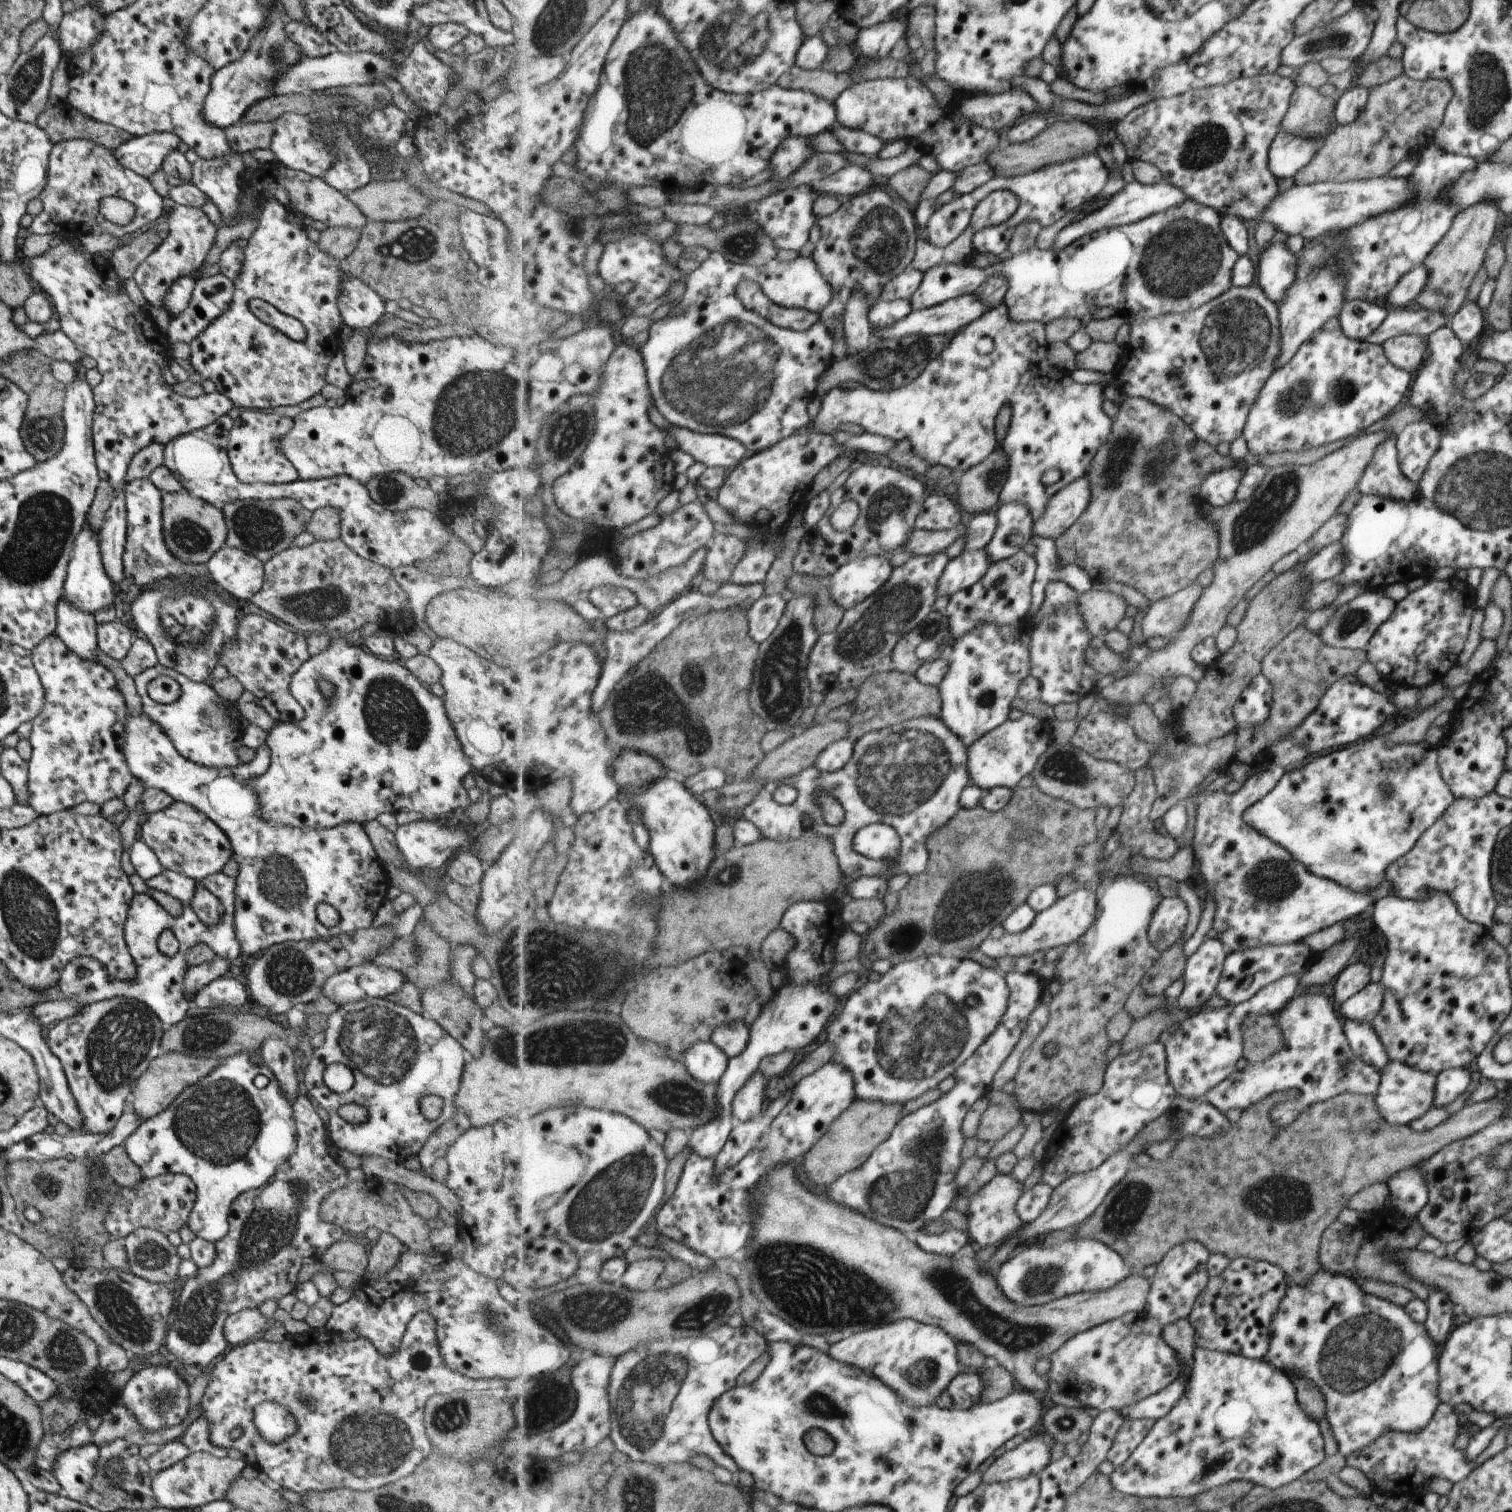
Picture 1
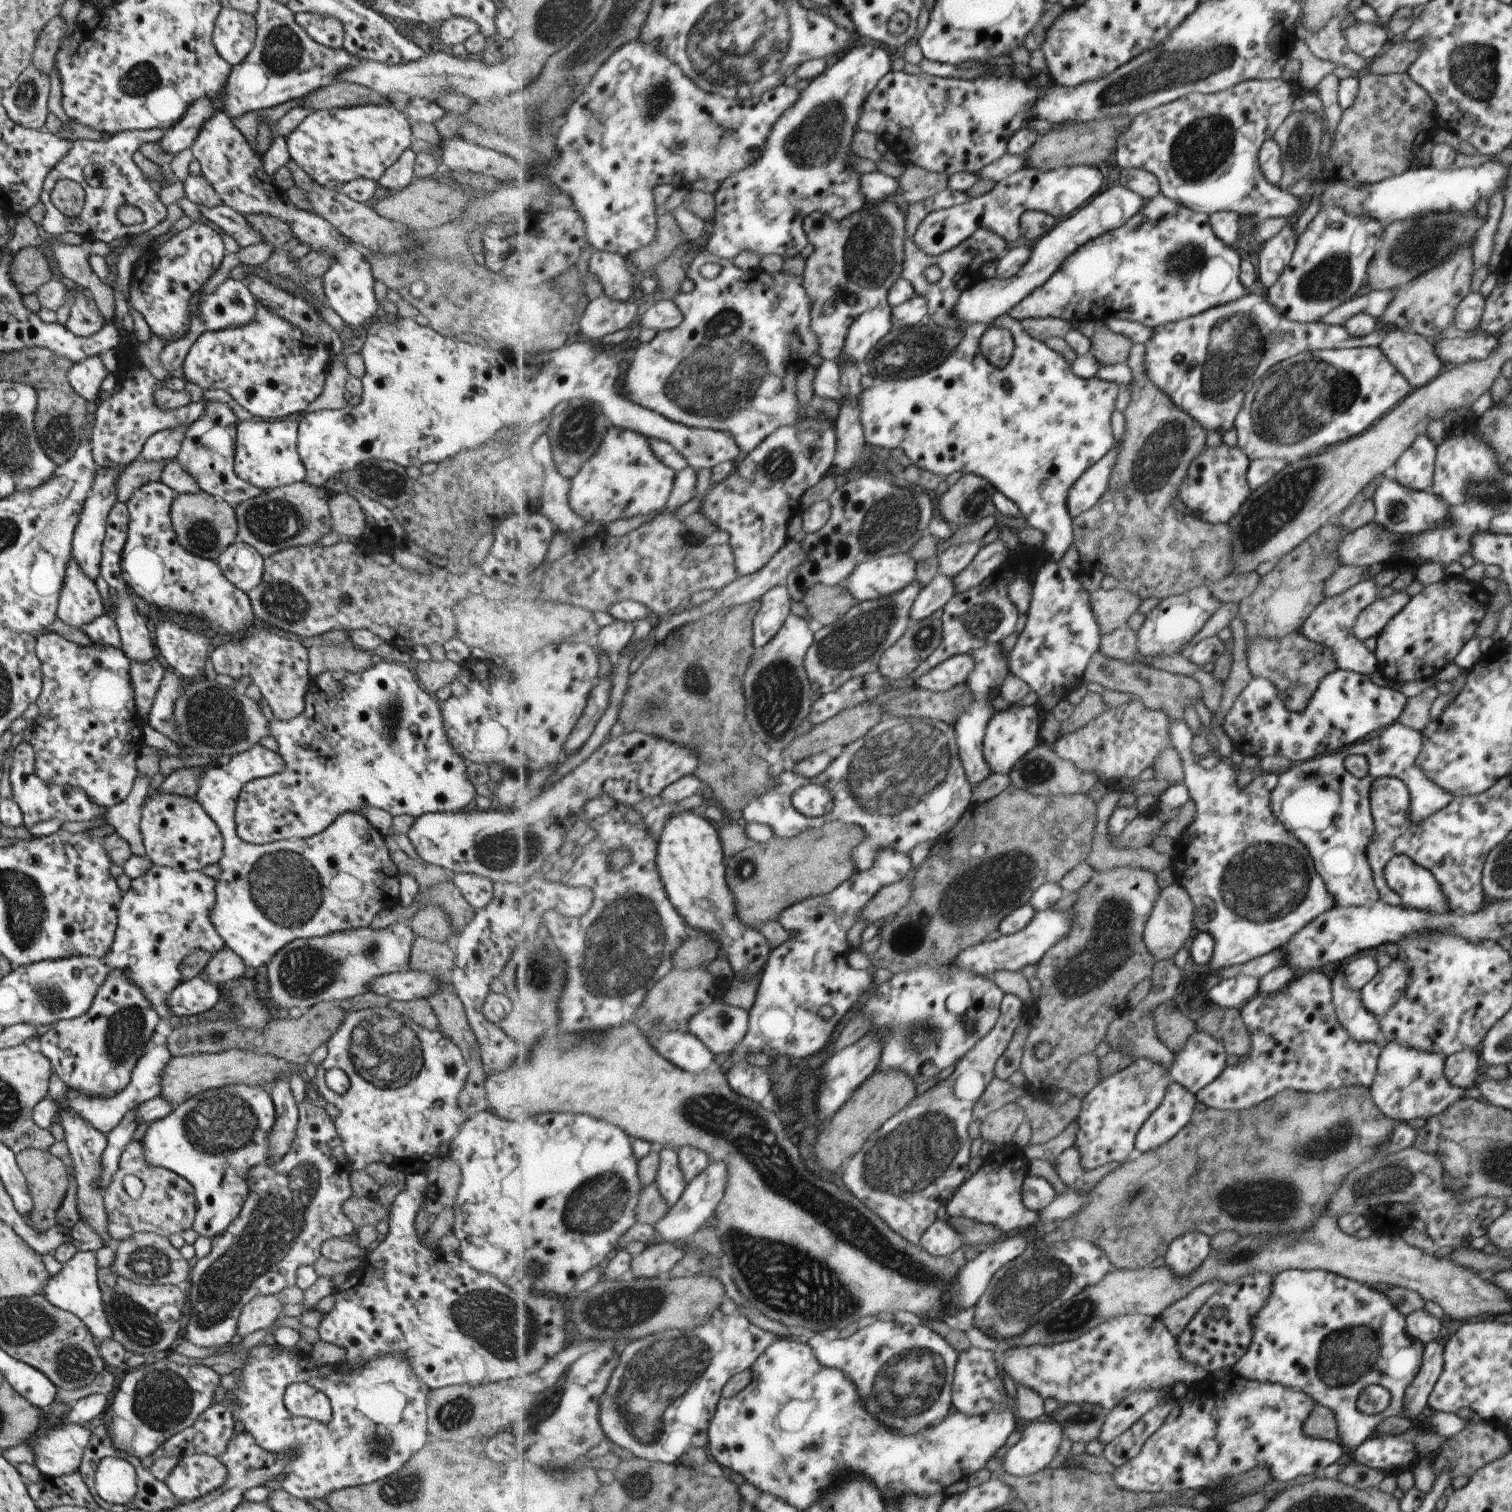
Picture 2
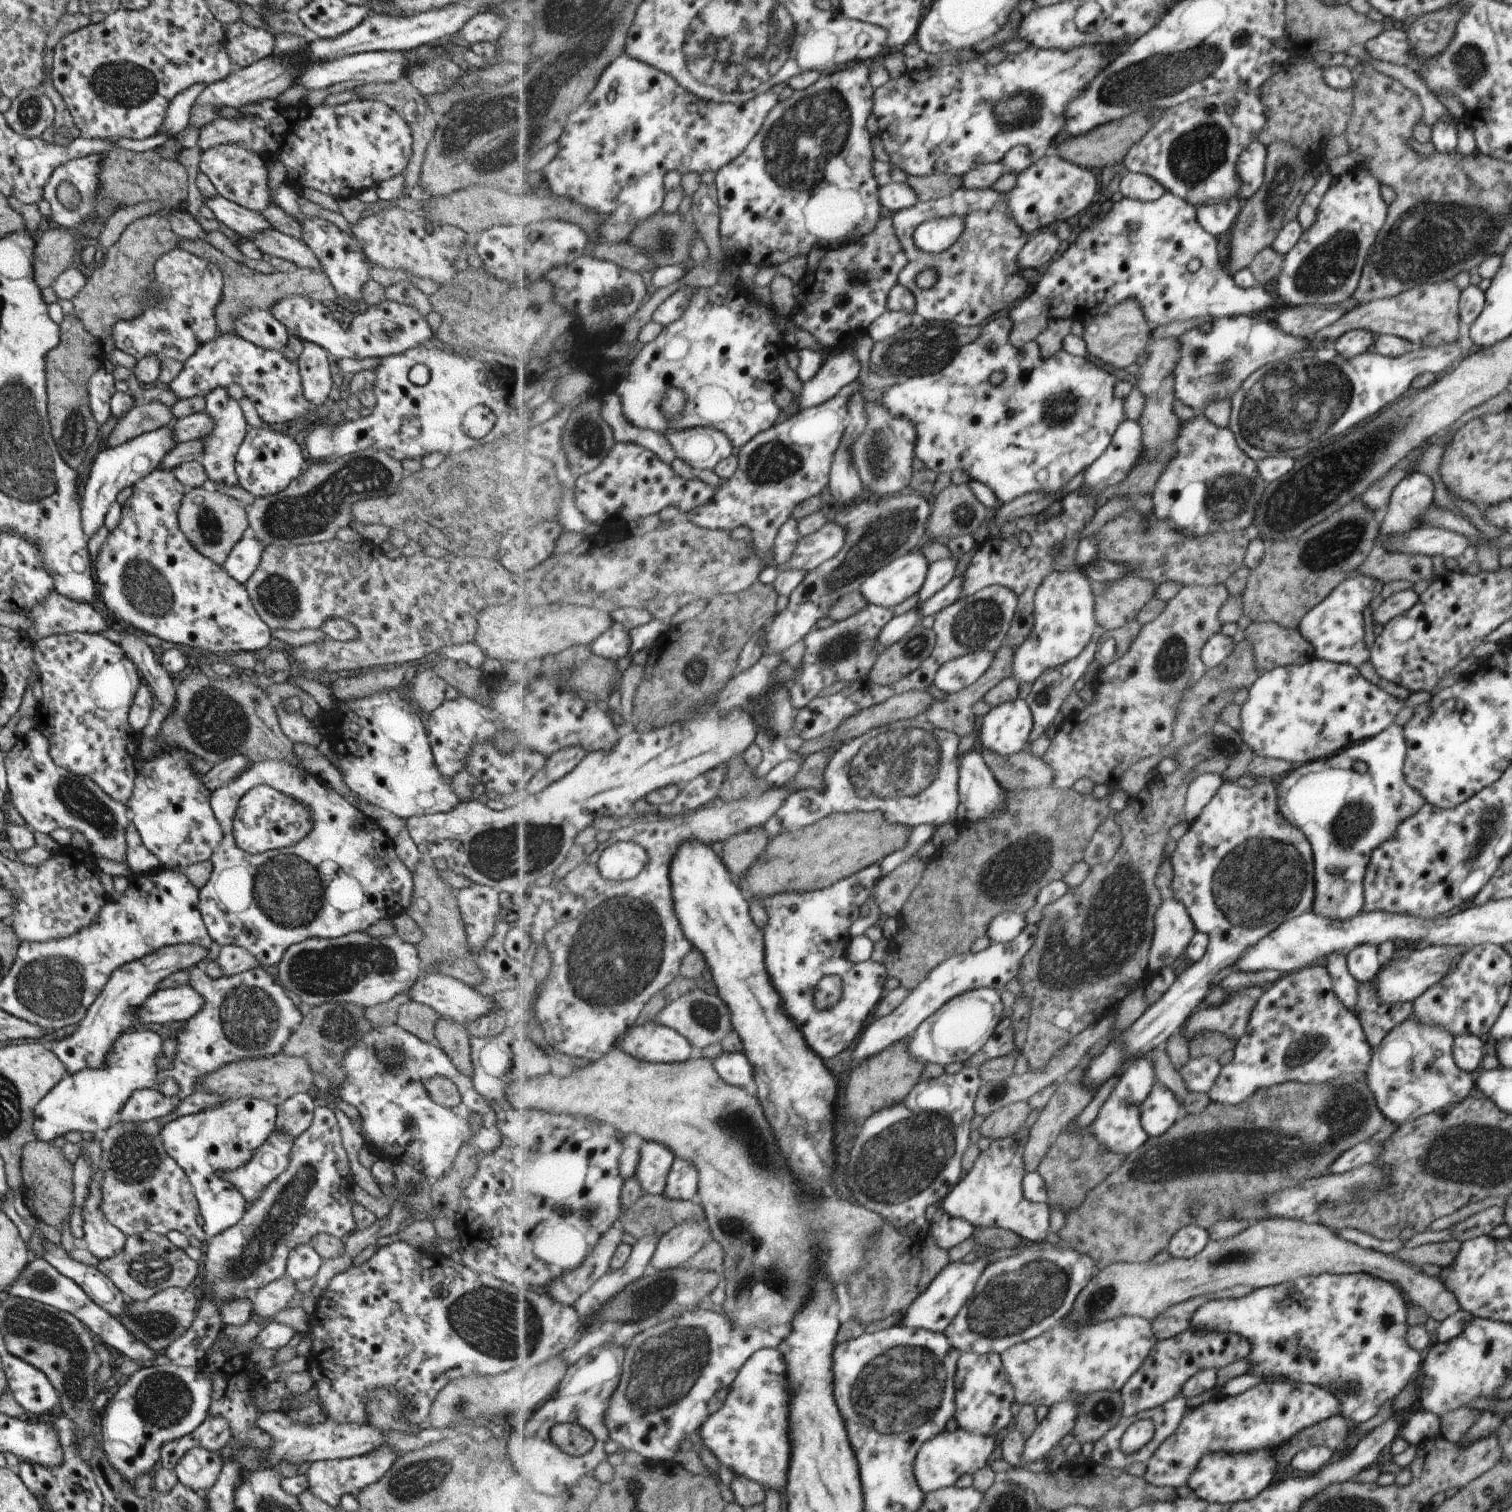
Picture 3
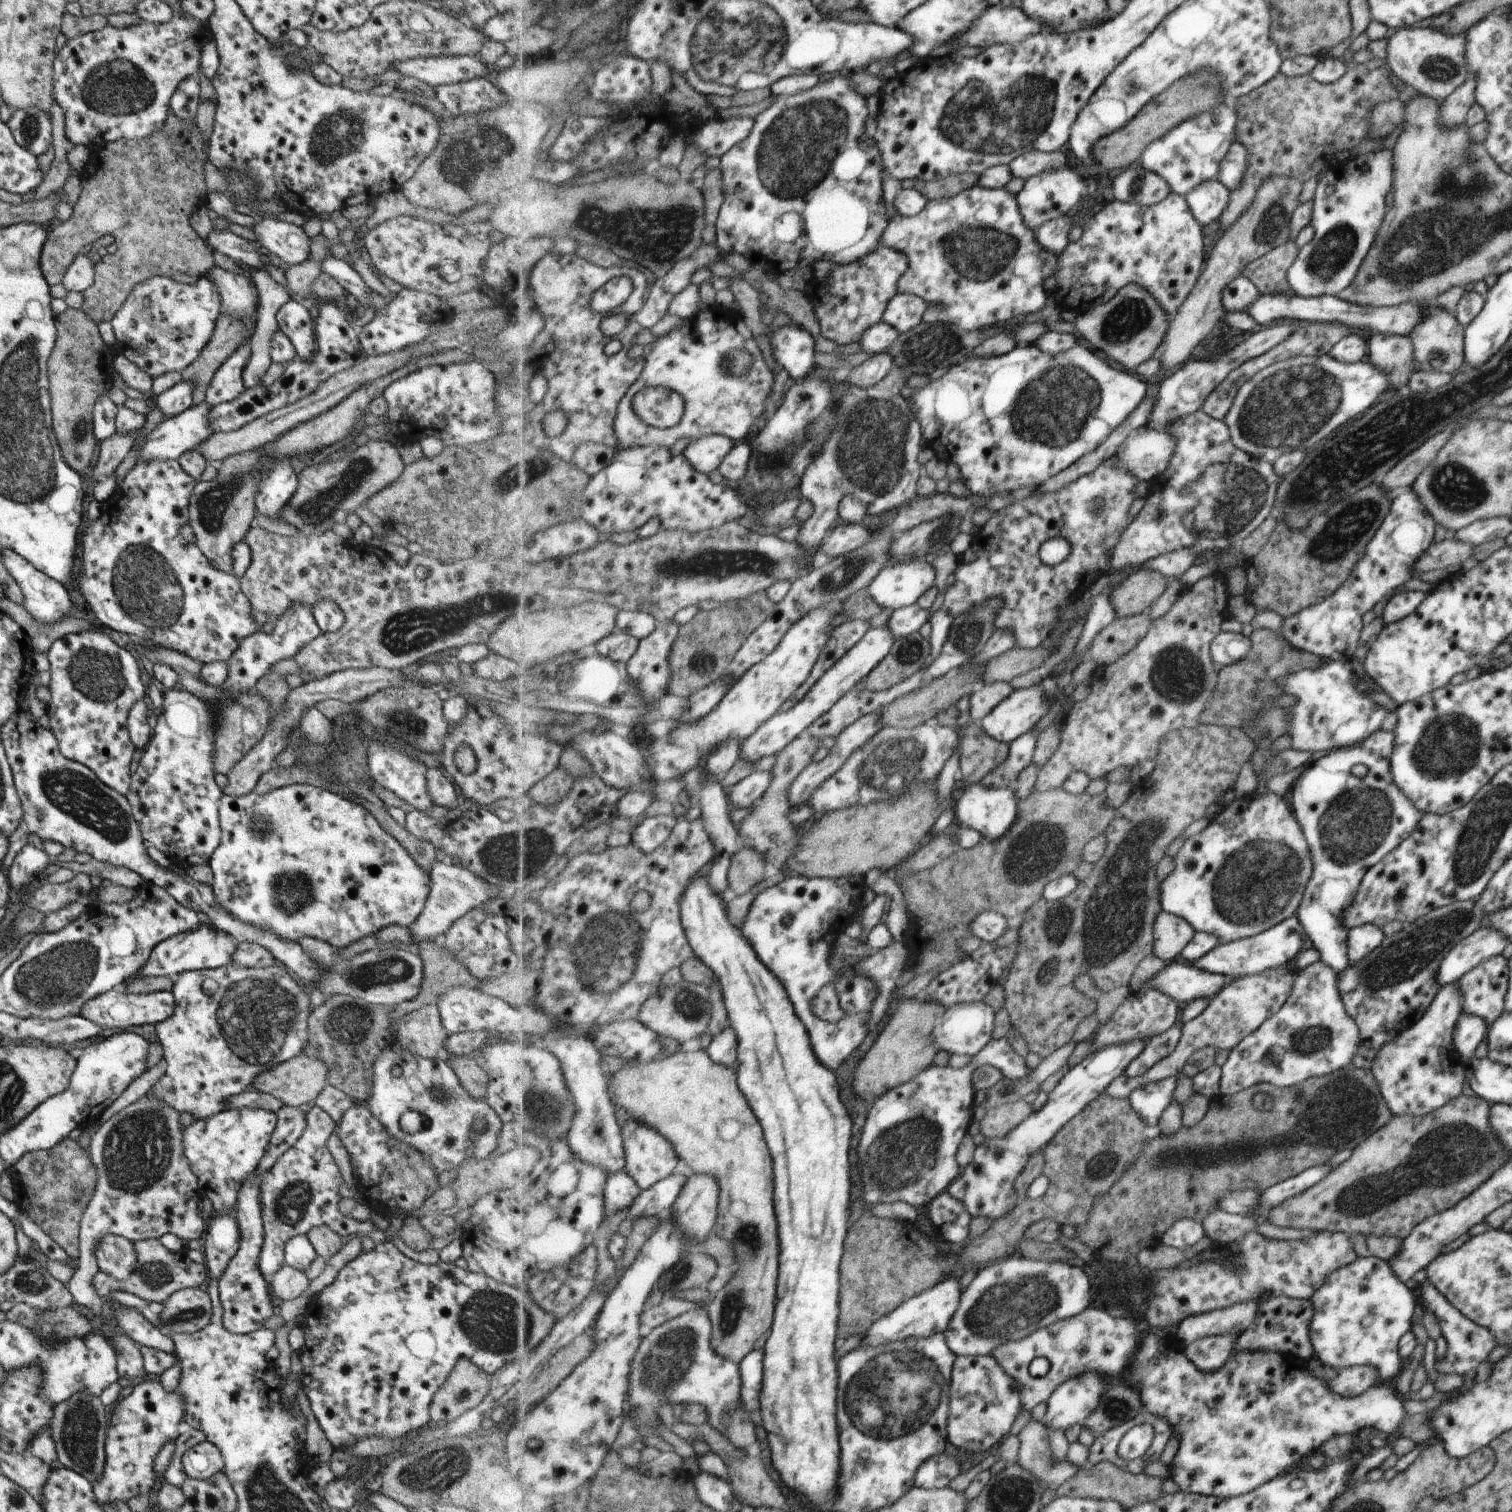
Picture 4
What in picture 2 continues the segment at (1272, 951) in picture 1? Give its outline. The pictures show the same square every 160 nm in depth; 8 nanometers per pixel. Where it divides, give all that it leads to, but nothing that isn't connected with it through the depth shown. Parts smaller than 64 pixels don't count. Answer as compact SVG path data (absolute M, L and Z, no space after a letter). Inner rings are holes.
M1248 976L1223 979L1219 984L1205 990L1207 1003L1222 1009L1238 1009L1258 993L1259 980Z

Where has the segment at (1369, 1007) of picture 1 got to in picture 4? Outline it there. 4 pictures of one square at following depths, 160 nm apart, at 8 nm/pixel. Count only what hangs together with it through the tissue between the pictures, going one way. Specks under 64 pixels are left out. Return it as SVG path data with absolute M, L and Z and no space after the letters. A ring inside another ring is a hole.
M1479 926L1469 936L1455 943L1444 956L1436 970L1436 983L1439 988L1455 983L1460 976L1469 972L1481 961L1501 955L1506 943L1506 936L1499 929Z

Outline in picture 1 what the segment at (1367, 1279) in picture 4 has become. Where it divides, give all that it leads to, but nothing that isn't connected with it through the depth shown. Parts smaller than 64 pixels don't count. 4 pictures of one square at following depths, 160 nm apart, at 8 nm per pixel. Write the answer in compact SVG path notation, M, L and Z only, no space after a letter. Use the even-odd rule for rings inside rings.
M1322 1269L1309 1278L1307 1284L1303 1286L1299 1284L1288 1284L1280 1308L1276 1312L1276 1316L1272 1320L1270 1326L1272 1332L1272 1340L1268 1354L1264 1356L1264 1360L1275 1365L1277 1370L1281 1370L1285 1375L1291 1372L1297 1372L1297 1376L1303 1376L1305 1380L1313 1382L1319 1388L1319 1394L1323 1396L1325 1404L1325 1419L1329 1424L1329 1430L1338 1448L1338 1454L1343 1457L1351 1455L1353 1452L1361 1451L1367 1448L1385 1432L1403 1432L1403 1434L1412 1434L1419 1432L1428 1426L1429 1420L1433 1418L1440 1404L1440 1370L1438 1369L1440 1360L1440 1345L1433 1340L1432 1336L1425 1329L1423 1324L1417 1324L1412 1317L1403 1312L1403 1307L1392 1304L1387 1300L1371 1296L1364 1293L1360 1288L1358 1280L1354 1277L1341 1275L1323 1271Z

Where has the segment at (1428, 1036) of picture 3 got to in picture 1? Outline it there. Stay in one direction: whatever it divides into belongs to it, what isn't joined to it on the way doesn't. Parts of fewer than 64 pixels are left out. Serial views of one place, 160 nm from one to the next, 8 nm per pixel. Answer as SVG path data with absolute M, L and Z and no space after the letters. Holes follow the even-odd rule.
M1389 1060L1385 1068L1381 1070L1380 1084L1376 1092L1376 1104L1381 1116L1389 1124L1409 1125L1419 1116L1425 1115L1433 1106L1433 1092L1435 1091L1435 1074L1421 1072L1411 1066L1405 1066L1401 1062Z

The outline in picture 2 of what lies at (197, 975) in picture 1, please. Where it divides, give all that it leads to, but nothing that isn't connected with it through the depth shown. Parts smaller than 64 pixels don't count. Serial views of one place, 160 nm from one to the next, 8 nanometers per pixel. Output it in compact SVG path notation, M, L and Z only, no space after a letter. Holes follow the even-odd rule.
M221 947L212 954L209 962L202 970L213 984L228 983L243 976L246 966L237 954L227 947Z

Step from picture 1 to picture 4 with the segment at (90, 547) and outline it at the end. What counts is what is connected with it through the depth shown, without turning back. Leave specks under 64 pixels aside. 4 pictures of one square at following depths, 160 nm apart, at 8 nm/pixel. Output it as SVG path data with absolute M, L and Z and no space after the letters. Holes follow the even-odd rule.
M204 400L197 404L189 405L183 412L164 419L145 438L145 443L139 450L137 461L141 459L177 459L186 450L201 444L211 433L208 421L209 411L213 407Z

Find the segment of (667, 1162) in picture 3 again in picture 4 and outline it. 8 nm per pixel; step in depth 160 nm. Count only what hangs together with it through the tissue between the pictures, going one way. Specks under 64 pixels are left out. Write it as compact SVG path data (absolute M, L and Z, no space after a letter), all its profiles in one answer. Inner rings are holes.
M629 1118L622 1126L622 1136L626 1150L625 1169L642 1190L651 1188L656 1182L681 1170L682 1163L674 1144L651 1125L637 1121L635 1118Z

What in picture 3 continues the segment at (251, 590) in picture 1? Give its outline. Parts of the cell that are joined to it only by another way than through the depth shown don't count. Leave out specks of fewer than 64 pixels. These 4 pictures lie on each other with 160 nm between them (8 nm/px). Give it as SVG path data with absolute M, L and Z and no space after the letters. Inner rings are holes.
M239 539L229 551L222 567L242 585L253 574L260 559L263 544L257 539Z

